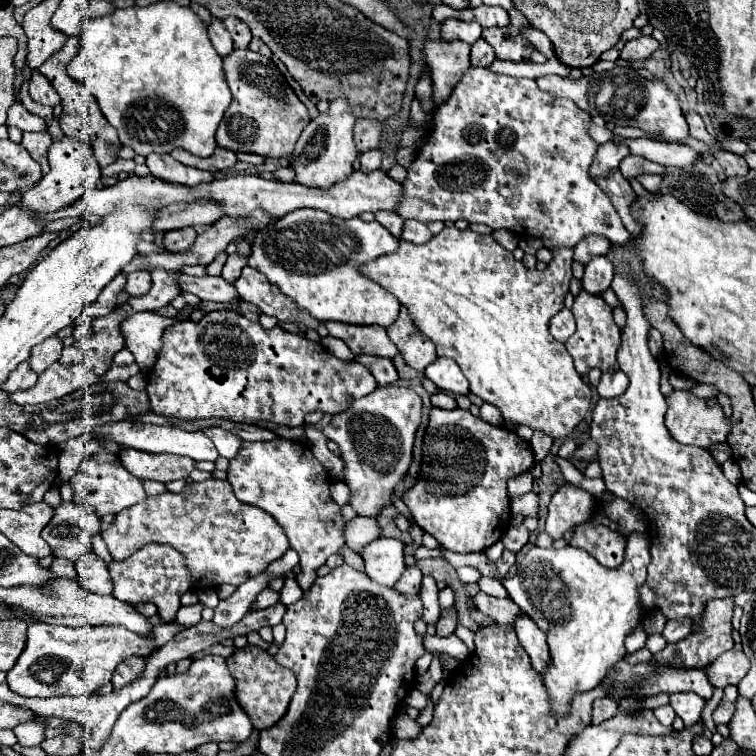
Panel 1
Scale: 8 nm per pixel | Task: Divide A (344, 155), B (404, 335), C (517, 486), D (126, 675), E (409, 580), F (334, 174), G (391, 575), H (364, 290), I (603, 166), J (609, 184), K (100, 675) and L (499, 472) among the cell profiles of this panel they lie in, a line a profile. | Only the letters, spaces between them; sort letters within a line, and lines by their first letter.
A F
B
C
D
E
G
H
I
J
K
L

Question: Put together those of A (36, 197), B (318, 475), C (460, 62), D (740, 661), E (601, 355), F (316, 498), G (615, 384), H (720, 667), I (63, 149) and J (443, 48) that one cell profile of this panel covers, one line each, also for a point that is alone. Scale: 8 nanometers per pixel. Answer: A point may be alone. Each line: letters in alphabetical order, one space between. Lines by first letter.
A I
B F
C J
D H
E
G

